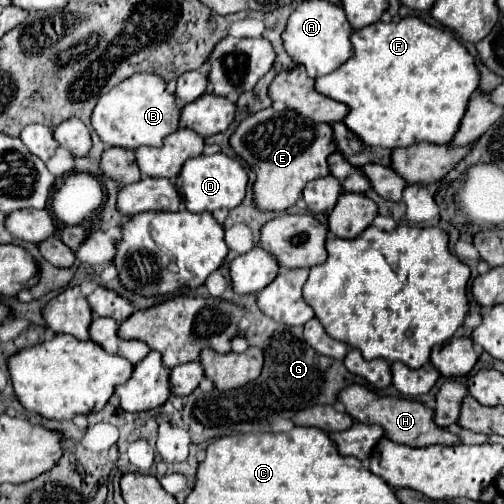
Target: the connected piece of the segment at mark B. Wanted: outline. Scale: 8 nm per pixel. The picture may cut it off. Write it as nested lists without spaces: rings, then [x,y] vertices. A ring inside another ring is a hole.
[[[140,72],[122,80],[98,100],[92,112],[92,126],[102,138],[102,142],[106,142],[108,146],[138,148],[142,146],[140,142],[158,142],[150,146],[162,146],[162,140],[168,134],[176,132],[180,126],[180,108],[176,104],[176,96],[168,92],[168,84],[162,76]]]

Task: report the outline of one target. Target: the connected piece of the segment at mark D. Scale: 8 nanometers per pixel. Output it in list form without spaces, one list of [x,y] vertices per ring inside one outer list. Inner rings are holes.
[[[212,154],[212,156],[198,156],[184,162],[184,168],[176,180],[176,190],[180,192],[186,210],[190,212],[214,212],[220,208],[236,208],[244,196],[248,186],[248,174],[242,164],[226,154]]]

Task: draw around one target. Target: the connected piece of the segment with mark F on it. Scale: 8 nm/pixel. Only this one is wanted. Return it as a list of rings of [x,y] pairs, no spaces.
[[[406,16],[398,22],[374,22],[372,26],[352,32],[352,46],[354,56],[348,62],[316,80],[316,90],[320,94],[344,102],[350,108],[344,122],[352,132],[356,132],[368,146],[384,148],[406,148],[420,140],[432,140],[434,144],[452,140],[460,128],[468,100],[478,88],[480,72],[470,52],[448,28],[430,26],[416,16]]]

